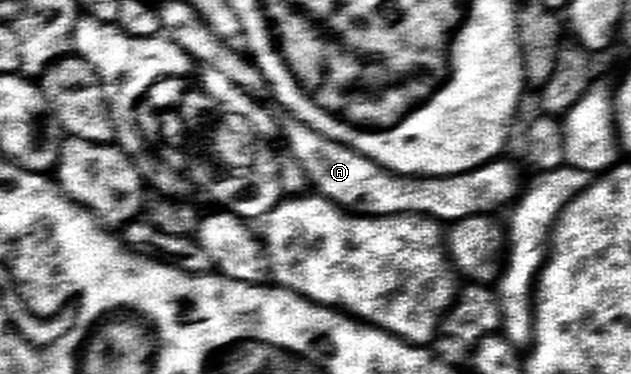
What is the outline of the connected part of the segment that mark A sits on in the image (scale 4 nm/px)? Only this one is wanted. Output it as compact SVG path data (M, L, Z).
M288 121L288 124L283 124L282 127L282 135L285 135L288 138L288 143L292 146L292 151L294 154L294 159L296 163L300 165L301 168L306 172L307 178L310 180L311 186L316 186L321 196L323 198L339 205L344 209L355 209L360 213L367 213L369 216L375 217L377 215L410 215L413 217L427 217L429 219L434 219L434 213L438 213L438 221L441 217L452 217L452 215L456 215L459 219L462 219L462 213L466 213L464 209L454 209L452 207L452 203L448 203L448 199L446 199L446 191L436 191L436 187L418 187L418 185L424 185L424 177L409 177L406 175L398 175L395 171L390 171L386 167L381 167L379 163L375 163L373 159L368 158L366 155L362 155L357 151L353 150L352 147L345 147L342 143L336 143L333 139L327 139L324 135L319 135L313 127L307 127L306 124L301 123L299 121Z

